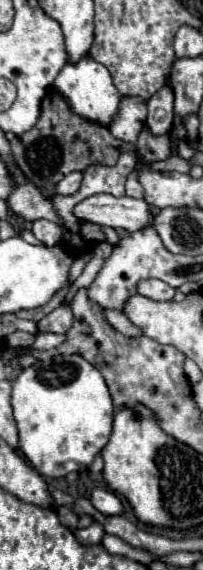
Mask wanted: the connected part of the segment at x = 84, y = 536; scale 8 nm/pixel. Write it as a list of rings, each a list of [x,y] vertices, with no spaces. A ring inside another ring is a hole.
[[[92,523],[86,529],[76,529],[74,535],[78,537],[78,541],[82,541],[84,545],[98,545],[102,541],[102,525],[100,523]]]

